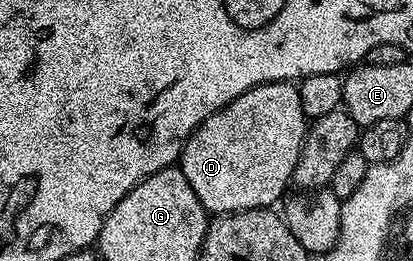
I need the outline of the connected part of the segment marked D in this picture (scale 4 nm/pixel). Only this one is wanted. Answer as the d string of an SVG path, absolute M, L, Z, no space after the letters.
M268 82L243 92L243 96L231 100L231 104L207 116L207 120L203 120L203 124L199 124L196 132L185 141L179 168L210 215L269 208L285 189L290 189L295 164L299 164L299 152L305 143L306 129L307 119L303 104L299 104L297 86L293 82Z

